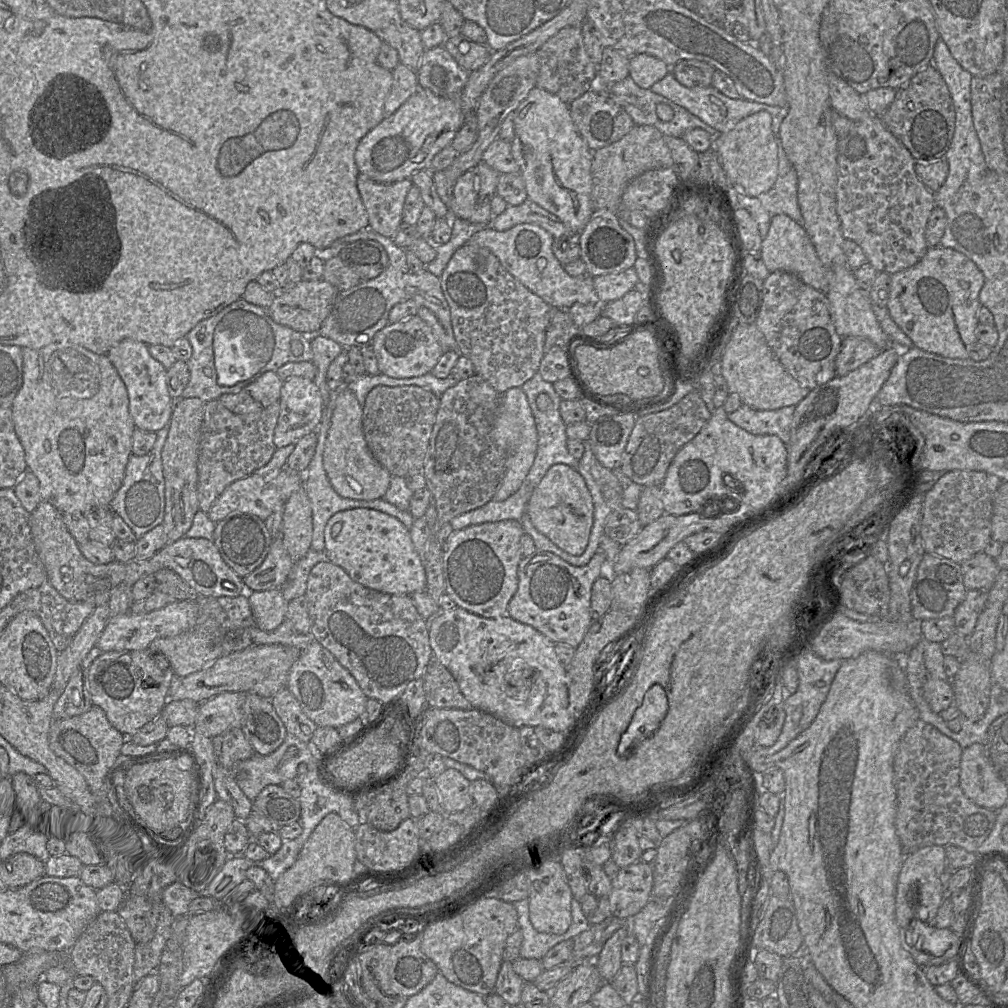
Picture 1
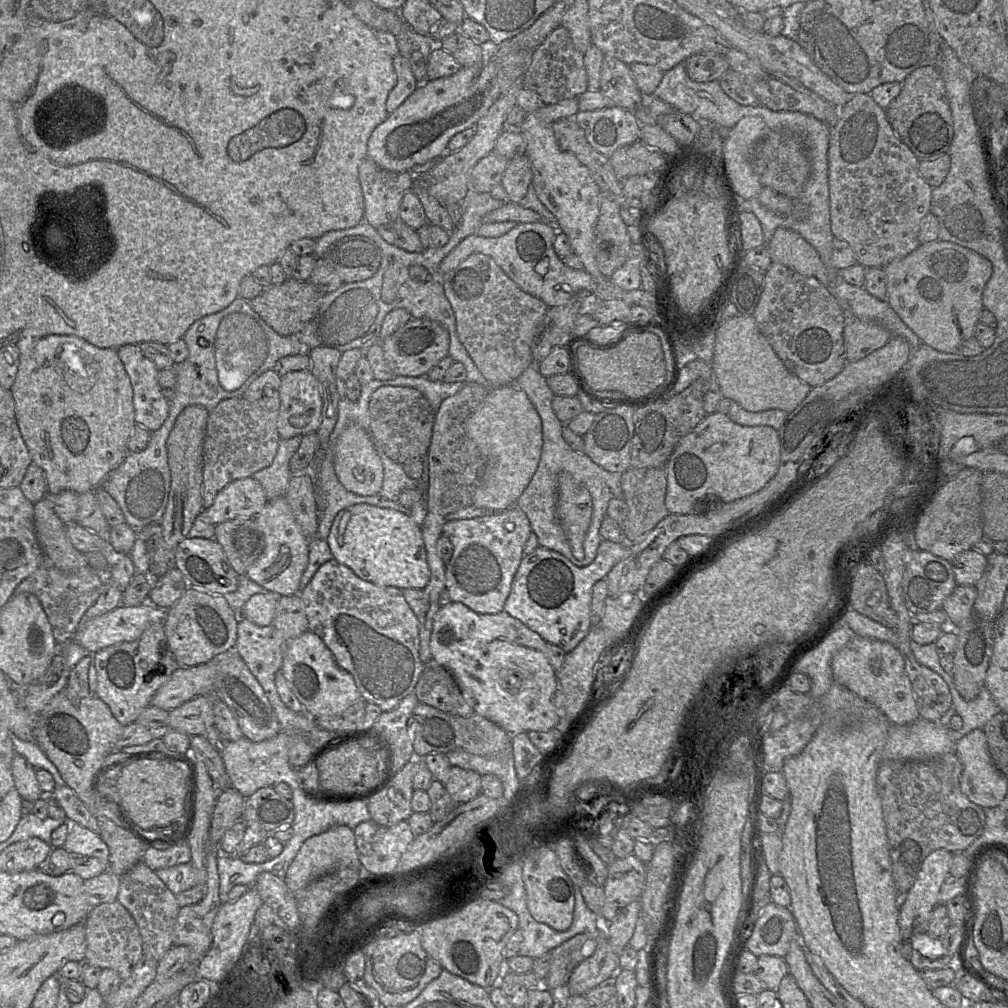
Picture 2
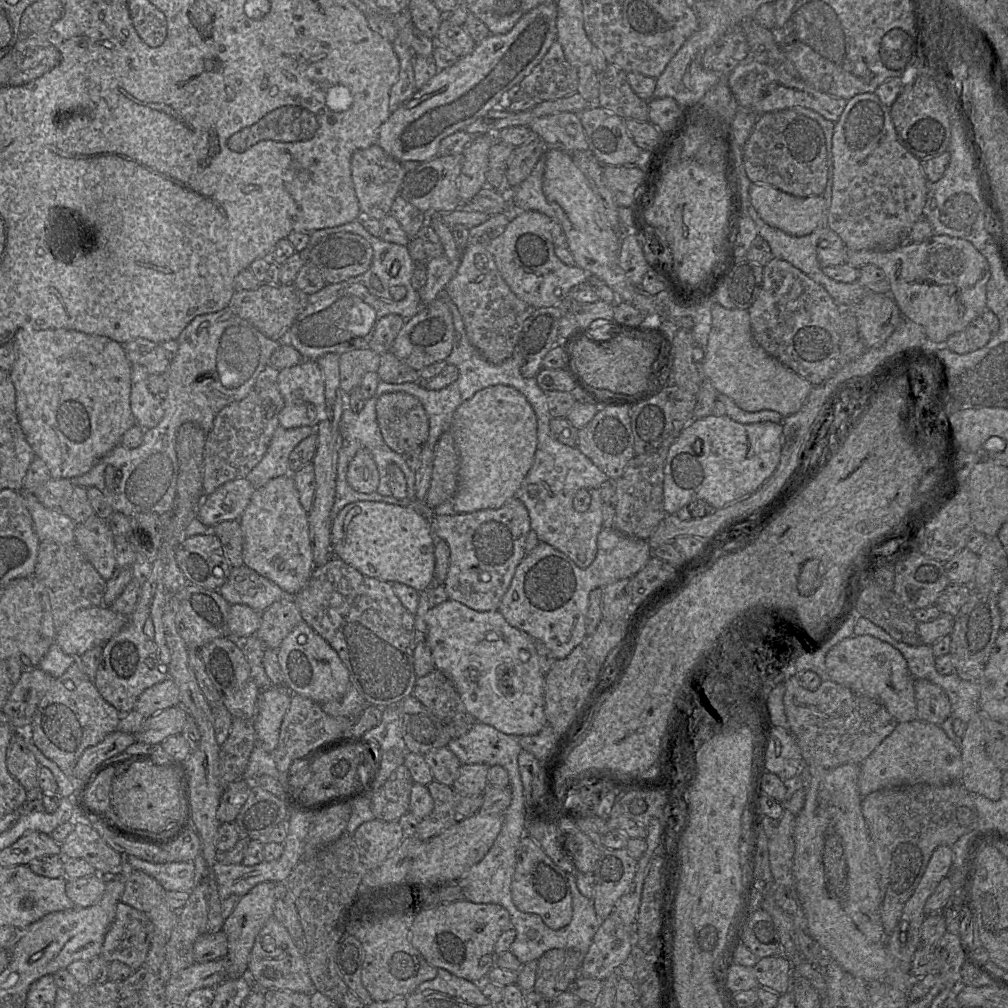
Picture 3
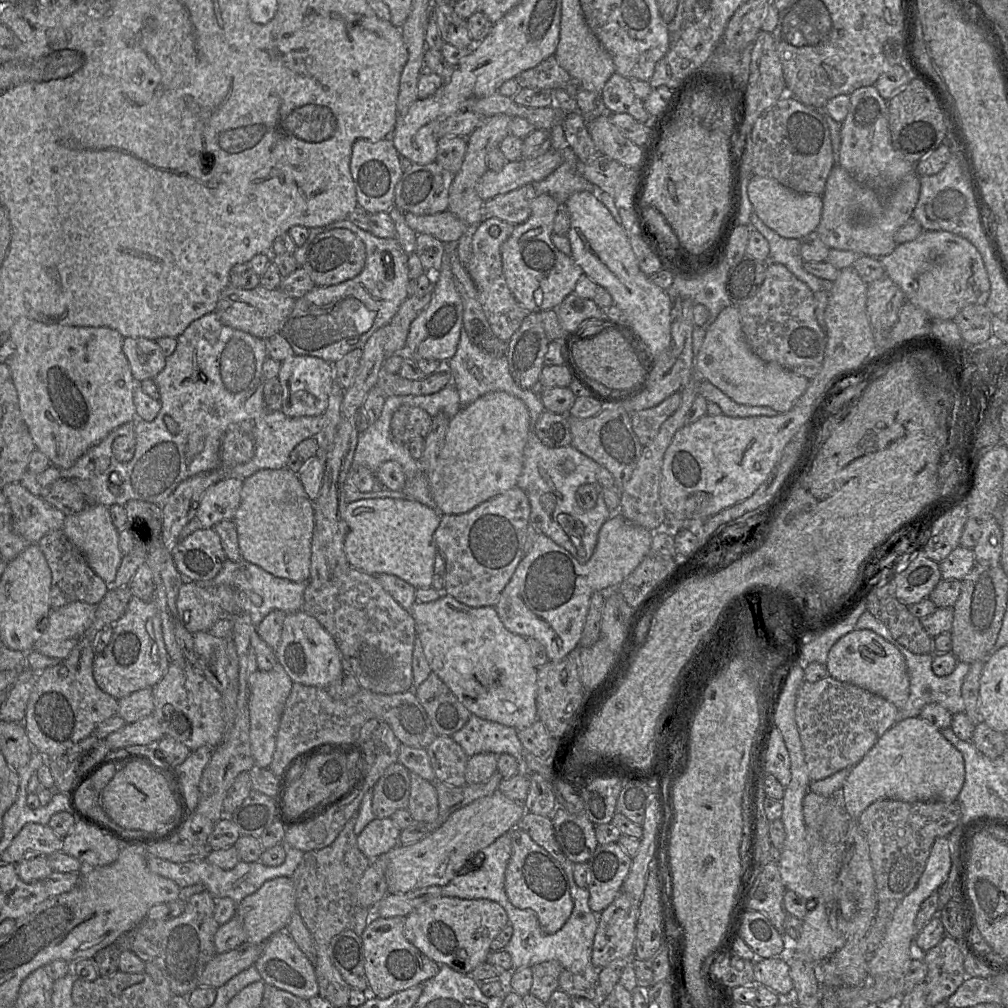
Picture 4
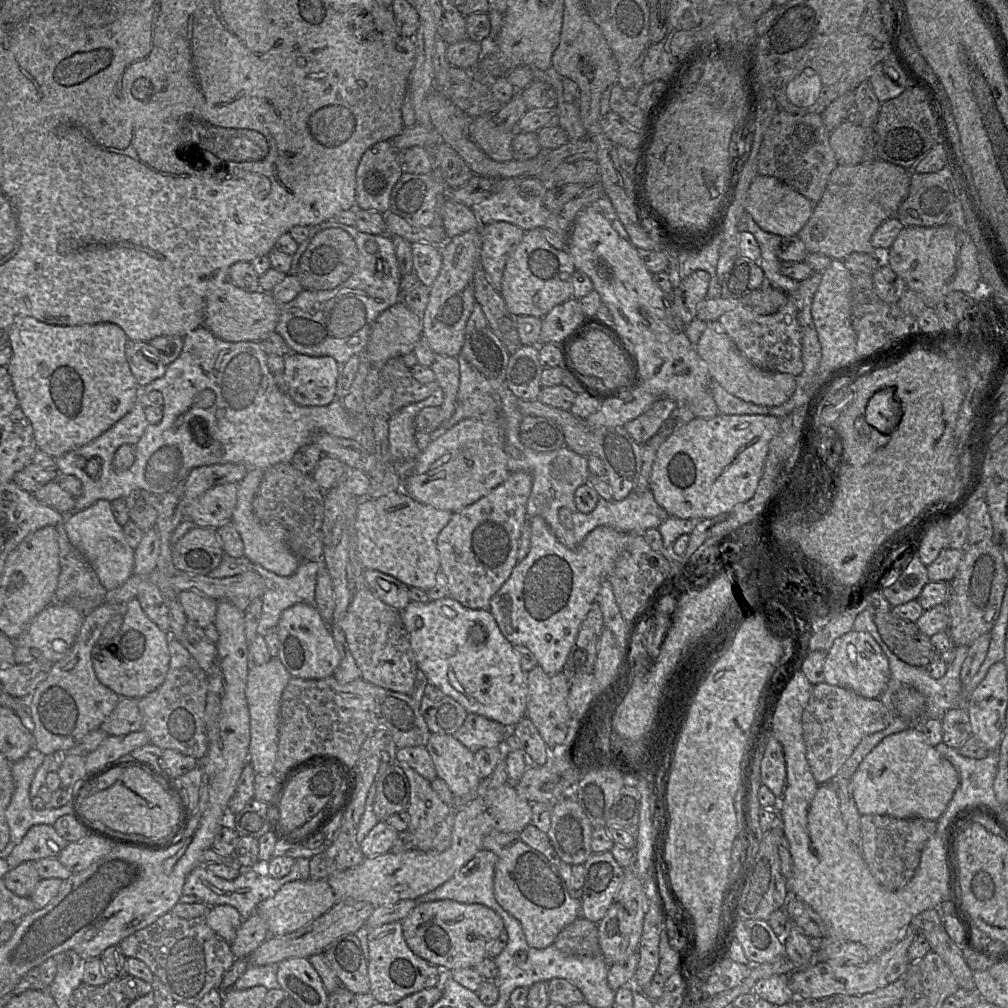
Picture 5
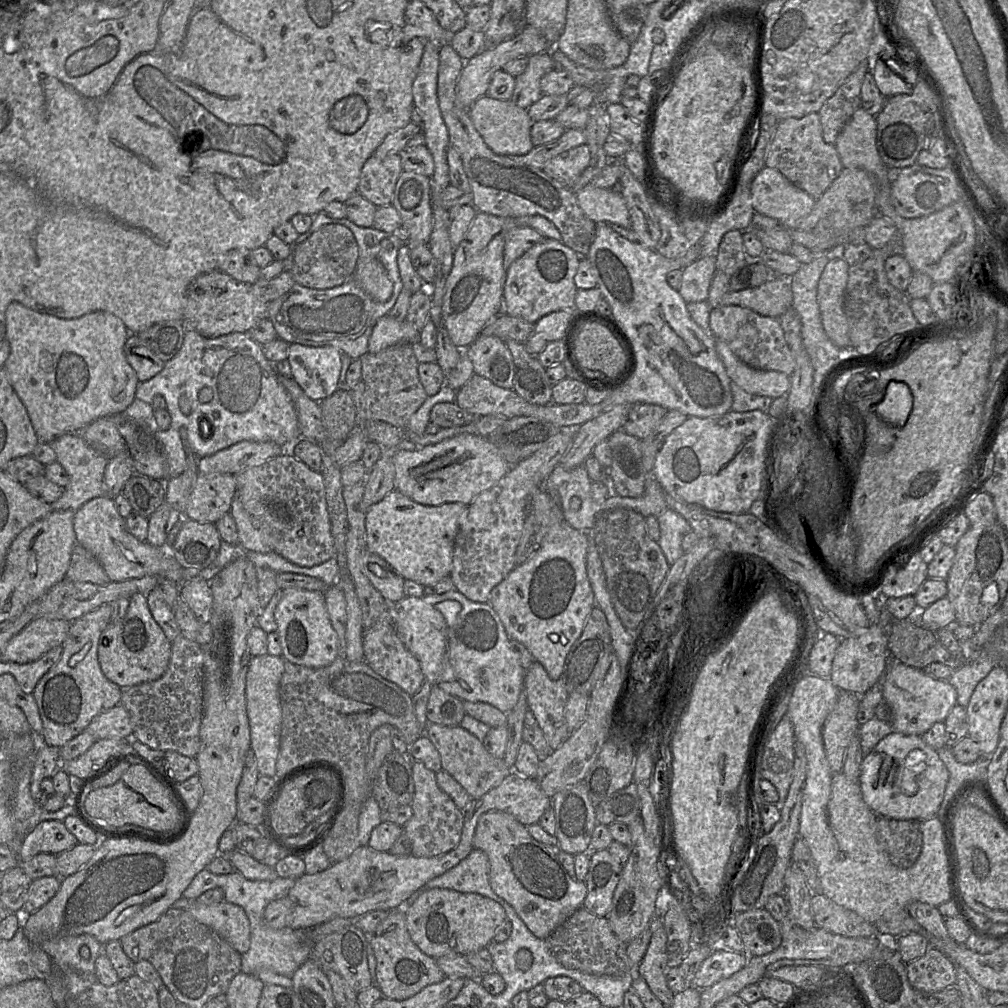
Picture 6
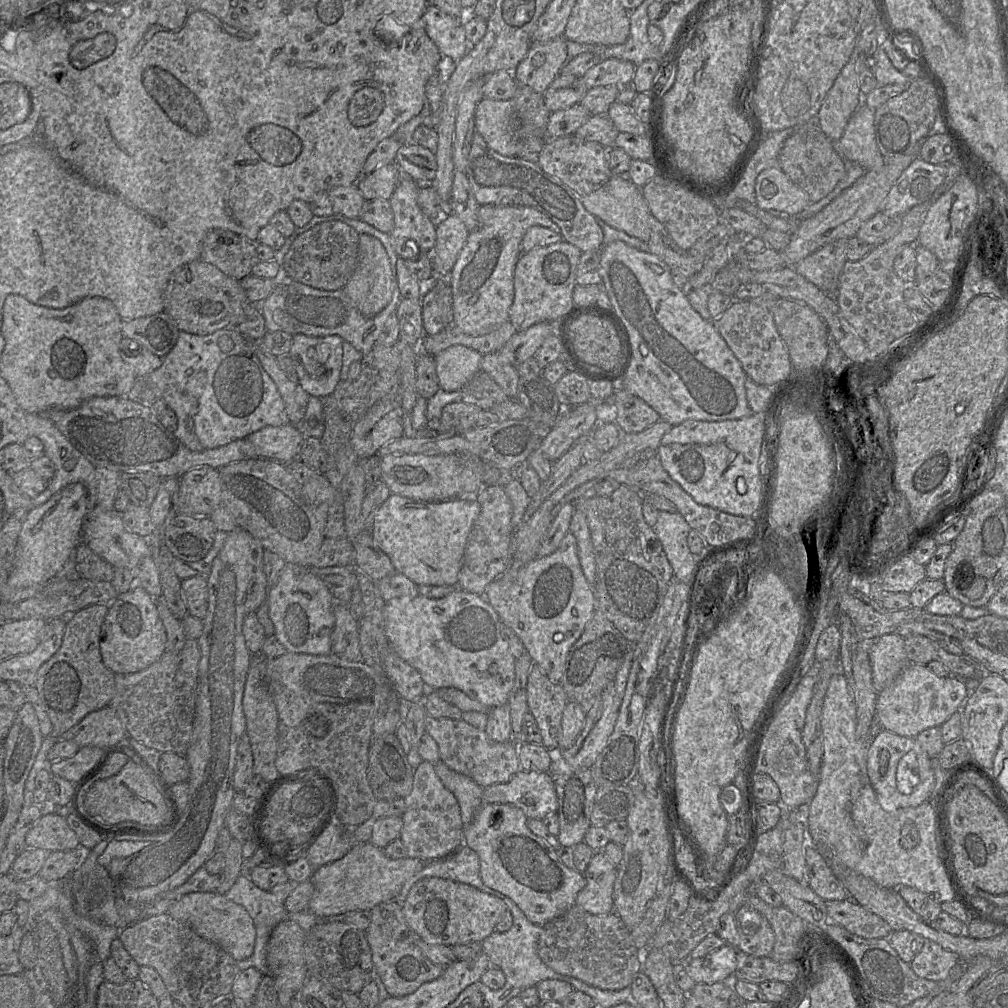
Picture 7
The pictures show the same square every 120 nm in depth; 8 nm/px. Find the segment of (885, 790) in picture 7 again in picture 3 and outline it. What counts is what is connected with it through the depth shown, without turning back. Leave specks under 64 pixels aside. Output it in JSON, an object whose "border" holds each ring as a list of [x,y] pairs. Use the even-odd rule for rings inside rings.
{"border":[[[915,719],[898,723],[893,732],[860,764],[858,788],[862,797],[874,791],[915,784],[947,785],[961,782],[960,748],[942,727]]]}

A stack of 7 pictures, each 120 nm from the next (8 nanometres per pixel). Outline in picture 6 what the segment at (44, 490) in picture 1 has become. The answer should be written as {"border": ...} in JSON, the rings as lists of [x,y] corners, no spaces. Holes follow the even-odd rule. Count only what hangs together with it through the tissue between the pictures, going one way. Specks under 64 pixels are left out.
{"border":[[[13,301],[8,305],[5,315],[5,339],[10,343],[11,352],[5,361],[3,368],[7,372],[10,384],[27,409],[39,442],[50,443],[63,434],[77,433],[98,418],[123,412],[135,399],[136,388],[140,382],[135,370],[128,363],[123,350],[130,332],[124,322],[116,315],[107,311],[93,311],[78,318],[63,319],[34,311],[16,301]]]}

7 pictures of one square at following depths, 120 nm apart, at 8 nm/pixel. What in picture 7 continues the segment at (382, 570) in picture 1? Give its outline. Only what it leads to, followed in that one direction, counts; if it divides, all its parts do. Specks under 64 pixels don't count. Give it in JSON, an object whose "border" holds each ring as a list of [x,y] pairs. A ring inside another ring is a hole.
{"border":[[[391,494],[376,512],[370,532],[373,542],[390,558],[395,571],[418,586],[458,587],[467,538],[479,512],[477,500],[416,501]]]}

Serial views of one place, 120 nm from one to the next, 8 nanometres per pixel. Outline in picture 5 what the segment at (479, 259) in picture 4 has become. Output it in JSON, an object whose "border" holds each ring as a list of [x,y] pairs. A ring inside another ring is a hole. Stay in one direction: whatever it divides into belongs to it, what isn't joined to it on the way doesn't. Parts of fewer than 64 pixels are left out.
{"border":[[[498,221],[480,225],[480,266],[488,281],[501,293],[502,278],[510,252],[518,245],[525,232],[517,225]]]}

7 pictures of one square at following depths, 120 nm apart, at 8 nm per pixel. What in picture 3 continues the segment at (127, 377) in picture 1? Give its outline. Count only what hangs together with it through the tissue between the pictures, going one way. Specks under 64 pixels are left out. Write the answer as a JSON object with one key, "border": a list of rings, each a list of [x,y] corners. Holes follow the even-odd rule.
{"border":[[[131,364],[130,406],[136,424],[144,429],[155,427],[163,417],[162,400],[148,389],[149,373],[140,364]]]}

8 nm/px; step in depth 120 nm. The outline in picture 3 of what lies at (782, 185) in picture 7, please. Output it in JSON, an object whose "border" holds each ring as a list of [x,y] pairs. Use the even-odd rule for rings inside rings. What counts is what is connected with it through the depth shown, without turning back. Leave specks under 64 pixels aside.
{"border":[[[751,183],[749,199],[763,221],[792,236],[805,236],[812,233],[818,226],[825,209],[822,195],[797,197],[765,183]]]}

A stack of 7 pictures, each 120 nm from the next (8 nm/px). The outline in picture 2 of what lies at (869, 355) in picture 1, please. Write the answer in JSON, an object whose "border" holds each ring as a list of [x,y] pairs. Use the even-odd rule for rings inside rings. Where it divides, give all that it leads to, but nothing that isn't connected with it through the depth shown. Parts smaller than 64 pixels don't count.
{"border":[[[850,318],[843,331],[846,362],[863,359],[884,347],[891,337],[888,330],[874,322]]]}

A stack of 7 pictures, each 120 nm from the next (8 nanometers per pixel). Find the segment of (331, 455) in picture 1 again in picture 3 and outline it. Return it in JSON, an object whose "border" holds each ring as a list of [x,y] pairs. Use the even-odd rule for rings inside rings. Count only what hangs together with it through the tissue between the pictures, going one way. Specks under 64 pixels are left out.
{"border":[[[360,449],[356,452],[348,465],[346,479],[357,492],[370,494],[377,490],[380,477],[369,450]]]}

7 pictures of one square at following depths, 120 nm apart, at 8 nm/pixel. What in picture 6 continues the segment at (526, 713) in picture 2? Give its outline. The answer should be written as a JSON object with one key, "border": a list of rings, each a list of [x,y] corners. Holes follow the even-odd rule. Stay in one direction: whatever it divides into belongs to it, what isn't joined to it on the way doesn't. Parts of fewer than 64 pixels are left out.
{"border":[[[456,589],[441,595],[405,596],[392,604],[391,618],[398,637],[416,657],[425,680],[432,686],[461,700],[488,703],[504,713],[516,705],[524,690],[526,670],[520,665],[518,654],[511,648],[504,626],[489,602],[471,601]]]}

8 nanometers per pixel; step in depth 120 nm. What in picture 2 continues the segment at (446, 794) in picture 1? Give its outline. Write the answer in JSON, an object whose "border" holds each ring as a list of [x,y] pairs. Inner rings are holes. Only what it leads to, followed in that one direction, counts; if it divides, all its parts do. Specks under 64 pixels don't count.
{"border":[[[452,766],[444,787],[454,802],[466,803],[481,793],[481,775],[473,770]]]}

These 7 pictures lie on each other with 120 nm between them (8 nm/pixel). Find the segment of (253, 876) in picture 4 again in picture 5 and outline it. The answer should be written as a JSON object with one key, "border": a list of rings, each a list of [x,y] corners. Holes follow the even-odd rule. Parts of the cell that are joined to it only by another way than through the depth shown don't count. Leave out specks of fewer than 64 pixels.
{"border":[[[304,857],[296,858],[290,872],[281,878],[274,878],[268,873],[259,870],[258,862],[252,867],[240,867],[239,876],[232,880],[218,877],[207,868],[207,865],[200,865],[187,876],[182,895],[195,896],[199,901],[210,907],[220,904],[231,905],[239,911],[242,920],[246,920],[255,913],[259,902],[274,896],[282,885],[293,880],[305,880],[308,878],[309,859]]]}

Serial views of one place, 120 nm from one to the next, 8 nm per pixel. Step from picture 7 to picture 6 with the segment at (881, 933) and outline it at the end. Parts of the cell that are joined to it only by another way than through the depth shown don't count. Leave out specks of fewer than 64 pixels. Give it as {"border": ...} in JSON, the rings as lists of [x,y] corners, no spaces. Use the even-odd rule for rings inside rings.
{"border":[[[813,893],[811,910],[816,927],[825,931],[846,937],[870,937],[878,934],[873,924],[821,893]]]}

